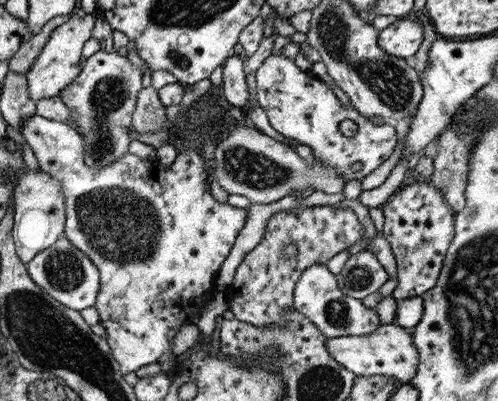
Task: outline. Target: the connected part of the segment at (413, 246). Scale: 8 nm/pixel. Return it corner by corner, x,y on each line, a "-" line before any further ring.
427,181
416,182
399,189
387,200
382,210
385,220
383,230
380,232
389,242
396,259
398,284
392,291
392,296
396,300
421,296
437,283
446,252
454,238
456,211
445,201
442,191

